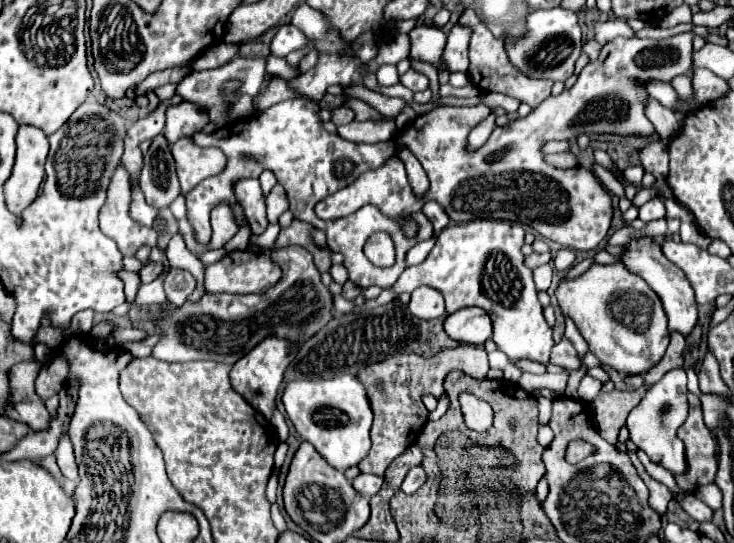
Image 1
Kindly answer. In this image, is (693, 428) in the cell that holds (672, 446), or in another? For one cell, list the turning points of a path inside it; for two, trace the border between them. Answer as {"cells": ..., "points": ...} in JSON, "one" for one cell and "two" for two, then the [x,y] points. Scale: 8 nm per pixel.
{"cells":"two","points":[[676,477],[688,472],[686,447],[684,447],[683,440],[678,437],[678,431],[688,418],[688,392]]}

